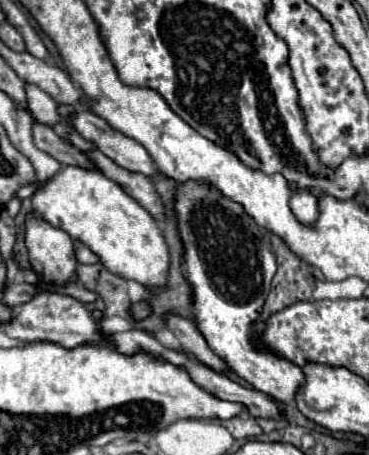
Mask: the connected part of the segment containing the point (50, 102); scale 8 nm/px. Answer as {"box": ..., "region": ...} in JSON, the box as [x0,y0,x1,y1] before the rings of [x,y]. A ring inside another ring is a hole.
{"box":[25,82,61,126],"region":[[[25,82],[25,94],[27,94],[27,108],[35,122],[49,124],[49,126],[61,122],[61,116],[57,112],[57,102],[51,96],[47,96],[47,92],[43,92],[35,84]]]}

